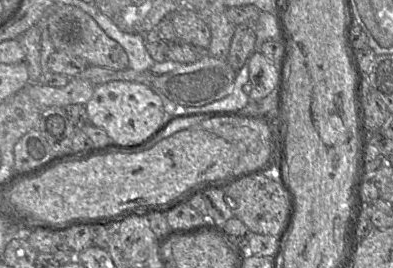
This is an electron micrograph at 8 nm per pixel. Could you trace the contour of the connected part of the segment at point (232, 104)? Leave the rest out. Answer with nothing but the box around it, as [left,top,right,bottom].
[177,59,250,116]

